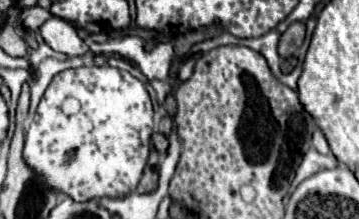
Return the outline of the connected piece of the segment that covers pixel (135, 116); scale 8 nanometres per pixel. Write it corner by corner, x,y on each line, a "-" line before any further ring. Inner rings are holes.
81,66
59,72
45,90
39,108
35,112
35,118
25,134
23,158
37,174
43,176
49,188
67,194
77,202
85,202
91,198
99,200
103,196
117,198
137,188
137,182
149,156
151,132
153,132
151,98
137,78
133,78
125,70
111,66
-
69,96
81,102
81,110
71,116
67,116
61,108
63,100

